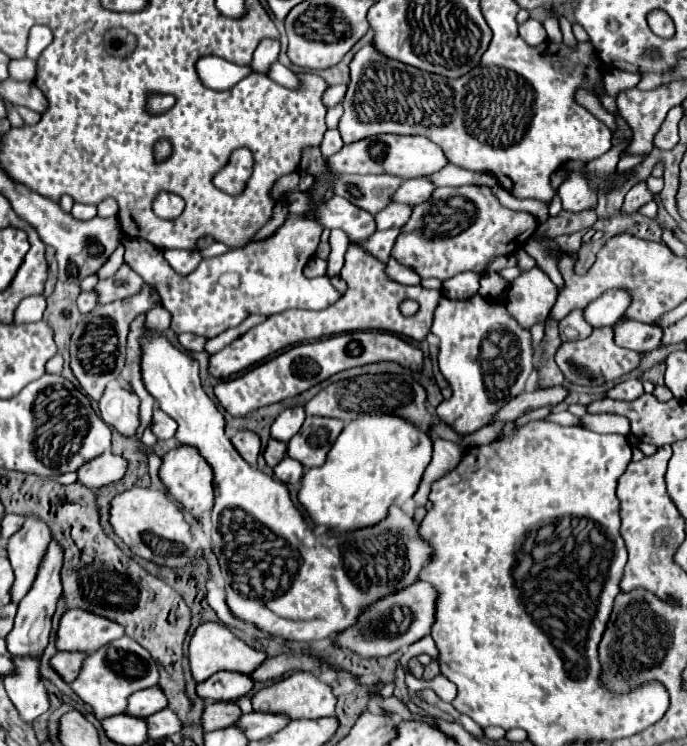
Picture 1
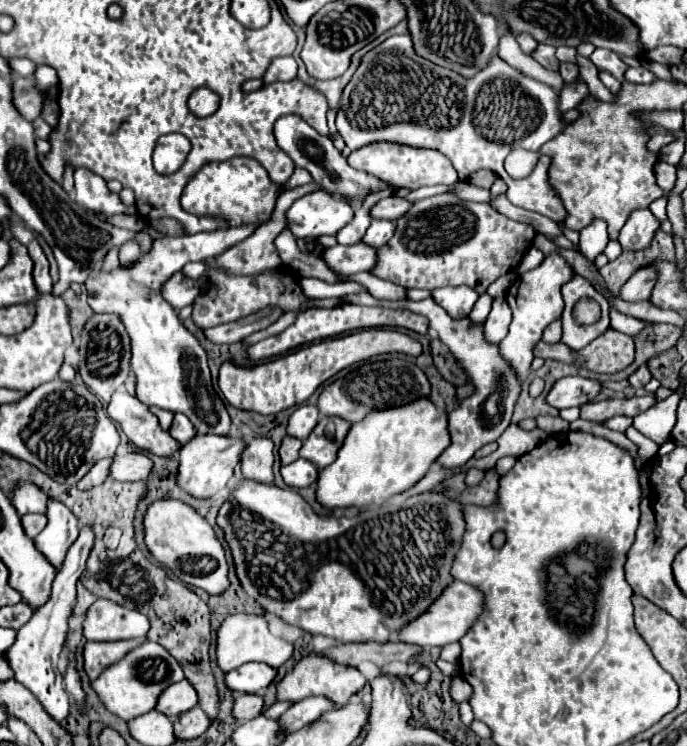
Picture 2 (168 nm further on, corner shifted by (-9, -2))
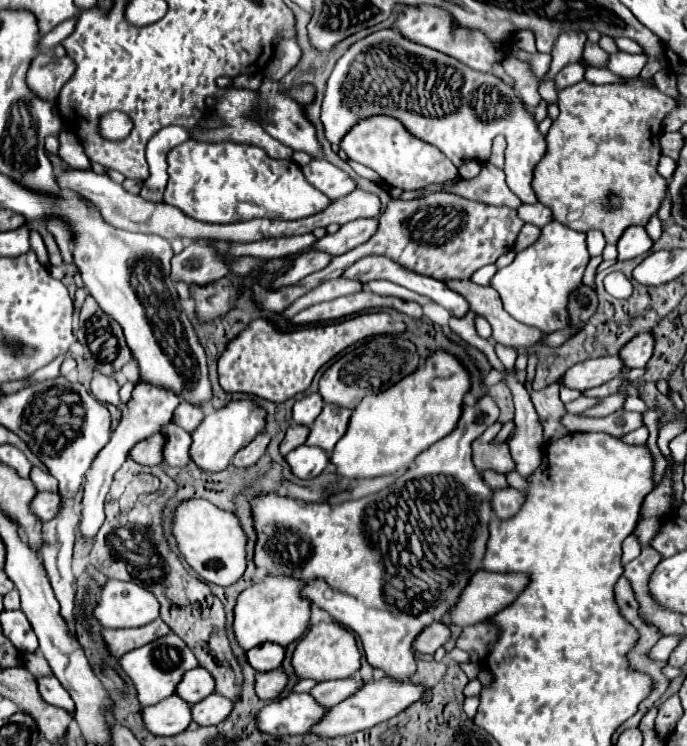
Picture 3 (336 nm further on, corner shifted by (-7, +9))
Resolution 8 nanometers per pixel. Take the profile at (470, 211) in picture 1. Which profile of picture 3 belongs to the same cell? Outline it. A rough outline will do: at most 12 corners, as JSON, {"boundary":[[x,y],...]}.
{"boundary":[[452,193],[392,199],[364,245],[292,287],[252,291],[280,313],[368,253],[440,281],[514,247],[514,209]]}

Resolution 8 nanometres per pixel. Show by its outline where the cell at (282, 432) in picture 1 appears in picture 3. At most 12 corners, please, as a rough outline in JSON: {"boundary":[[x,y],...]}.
{"boundary":[[318,393],[294,403],[292,419],[312,425],[322,411]]}

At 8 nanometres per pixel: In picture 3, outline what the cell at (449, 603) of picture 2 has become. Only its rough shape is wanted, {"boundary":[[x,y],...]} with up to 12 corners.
{"boundary":[[478,571],[450,623],[468,627],[514,603],[526,573]]}

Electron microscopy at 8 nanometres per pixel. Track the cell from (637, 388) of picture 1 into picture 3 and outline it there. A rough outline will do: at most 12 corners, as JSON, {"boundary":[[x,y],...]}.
{"boundary":[[652,331],[620,349],[626,367],[644,367],[654,351]]}

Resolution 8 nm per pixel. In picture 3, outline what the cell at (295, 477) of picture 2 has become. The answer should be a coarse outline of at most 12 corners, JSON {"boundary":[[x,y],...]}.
{"boundary":[[302,445],[288,453],[294,475],[312,479],[330,465],[324,449]]}

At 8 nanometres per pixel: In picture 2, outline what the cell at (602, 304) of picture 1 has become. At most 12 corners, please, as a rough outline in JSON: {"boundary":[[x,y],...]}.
{"boundary":[[640,268],[620,288],[626,302],[650,300],[654,268]]}

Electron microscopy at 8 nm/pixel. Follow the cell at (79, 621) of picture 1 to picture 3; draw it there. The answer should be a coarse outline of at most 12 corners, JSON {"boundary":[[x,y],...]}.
{"boundary":[[110,579],[94,617],[110,629],[160,617],[152,591]]}

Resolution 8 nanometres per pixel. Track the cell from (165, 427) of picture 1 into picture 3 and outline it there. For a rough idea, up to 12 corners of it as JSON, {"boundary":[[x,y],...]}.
{"boundary":[[180,403],[172,423],[194,431],[204,419],[204,411],[192,403]]}

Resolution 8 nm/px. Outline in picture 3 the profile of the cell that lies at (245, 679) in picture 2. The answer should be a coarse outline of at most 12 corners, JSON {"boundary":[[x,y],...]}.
{"boundary":[[282,645],[252,647],[250,665],[258,673],[272,671],[284,661]]}

